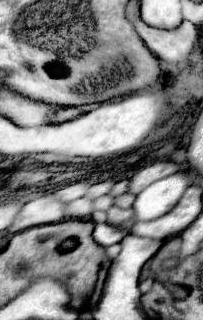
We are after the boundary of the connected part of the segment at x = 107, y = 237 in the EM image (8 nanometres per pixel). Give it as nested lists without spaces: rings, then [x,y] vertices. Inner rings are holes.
[[[96,224],[96,228],[94,228],[94,240],[96,240],[100,246],[104,246],[104,248],[122,242],[124,236],[126,236],[124,230],[114,228],[114,226],[110,226],[110,224]]]

